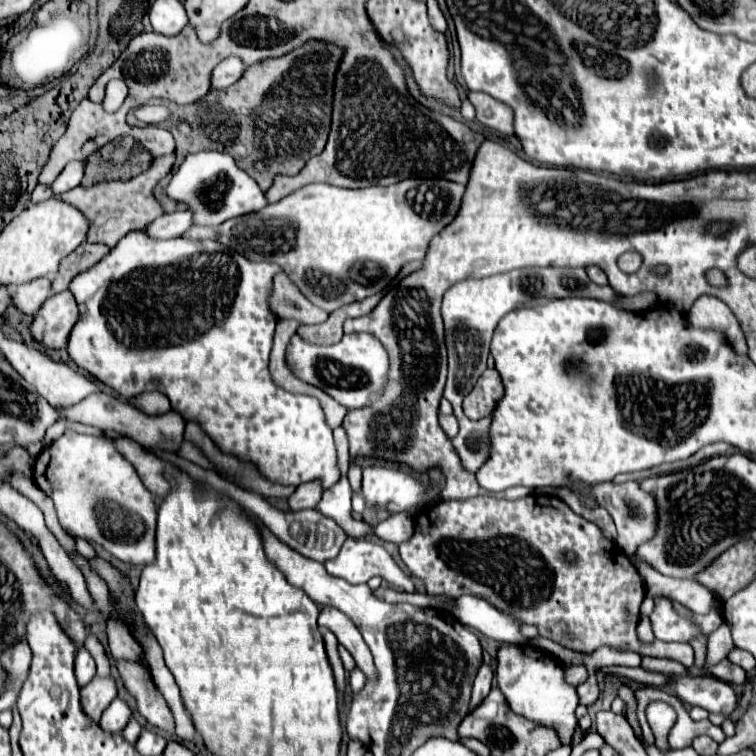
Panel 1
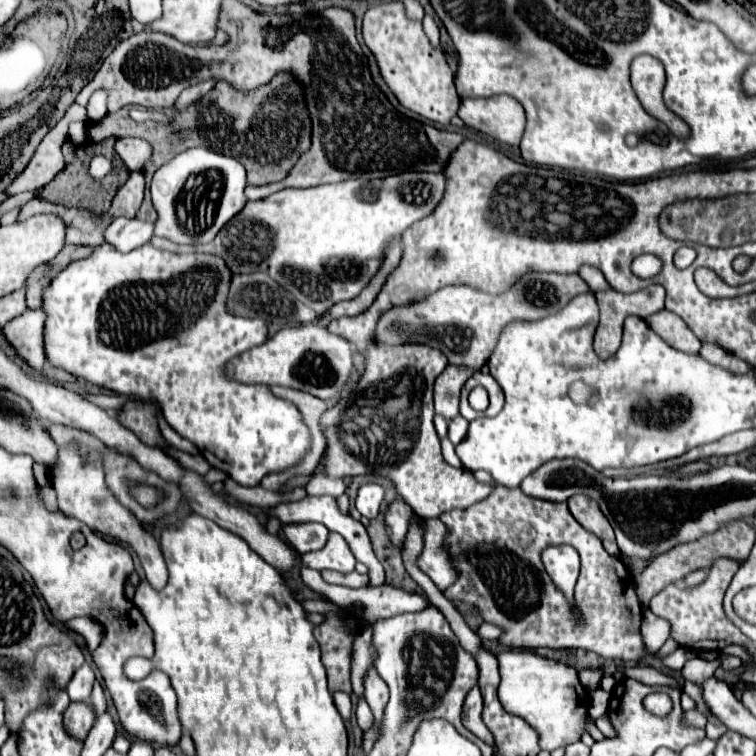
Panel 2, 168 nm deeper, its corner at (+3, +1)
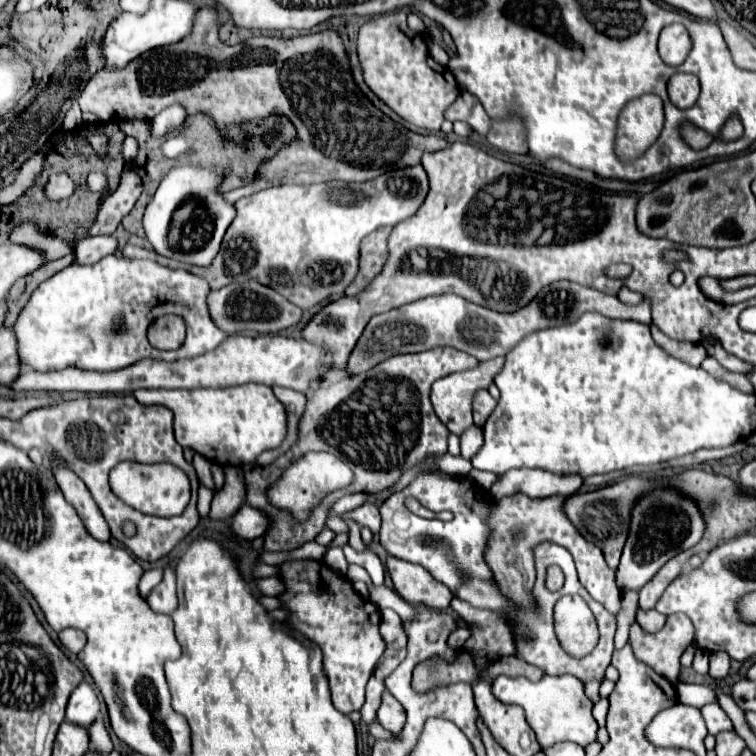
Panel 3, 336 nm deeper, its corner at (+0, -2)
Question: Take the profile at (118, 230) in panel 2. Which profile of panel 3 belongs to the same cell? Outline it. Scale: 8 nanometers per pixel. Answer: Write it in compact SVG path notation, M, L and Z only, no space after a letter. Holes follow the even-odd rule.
M87 236L77 240L73 246L75 264L93 264L103 256L117 252L117 238L115 236Z

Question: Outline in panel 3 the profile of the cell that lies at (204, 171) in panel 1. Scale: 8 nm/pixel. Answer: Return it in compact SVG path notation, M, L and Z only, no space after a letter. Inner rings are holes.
M179 166L161 180L143 214L147 240L157 254L195 266L211 266L221 248L223 234L235 218L233 204L225 202L223 196L215 190L223 174L225 170L219 166Z

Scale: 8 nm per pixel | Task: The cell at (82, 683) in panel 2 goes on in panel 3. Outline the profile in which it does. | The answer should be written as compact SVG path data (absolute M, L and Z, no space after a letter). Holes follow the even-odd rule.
M81 682L69 698L65 720L73 722L75 726L89 728L89 724L93 724L97 714L99 714L97 694L93 692L93 688L87 682Z

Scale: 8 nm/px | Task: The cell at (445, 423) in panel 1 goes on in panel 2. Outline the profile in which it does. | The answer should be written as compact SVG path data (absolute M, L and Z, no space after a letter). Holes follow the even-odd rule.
M462 415L454 417L454 419L448 423L448 437L450 437L450 441L452 441L454 445L458 445L458 443L464 439L466 429L468 429L468 421L466 421Z

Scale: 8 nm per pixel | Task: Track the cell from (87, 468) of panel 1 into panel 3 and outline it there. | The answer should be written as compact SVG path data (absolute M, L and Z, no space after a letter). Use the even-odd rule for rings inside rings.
M165 566L165 574L163 574L163 582L153 588L153 592L147 598L149 606L155 612L161 614L171 614L173 610L177 610L177 592L175 592L175 572L171 566Z

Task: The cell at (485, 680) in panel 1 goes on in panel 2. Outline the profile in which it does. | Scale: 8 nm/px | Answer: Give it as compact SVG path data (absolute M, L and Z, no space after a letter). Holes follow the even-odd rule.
M474 685L464 701L464 711L462 711L462 723L468 731L472 731L476 737L480 737L482 741L490 743L494 747L494 741L492 741L492 735L490 731L486 729L486 725L482 723L480 719L480 713L482 713L482 693L480 693L480 687Z

